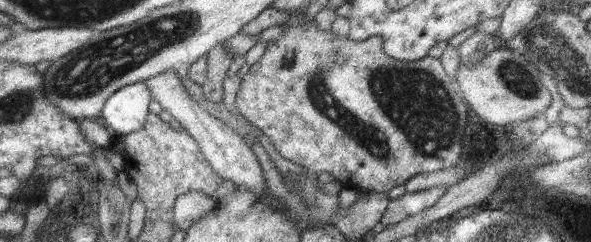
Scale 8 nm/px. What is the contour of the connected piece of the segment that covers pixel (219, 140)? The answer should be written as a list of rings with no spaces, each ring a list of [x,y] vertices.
[[[166,70],[141,82],[148,88],[151,99],[157,101],[161,109],[170,113],[171,119],[178,121],[181,129],[194,138],[204,159],[220,177],[231,181],[234,185],[244,186],[246,190],[255,193],[256,197],[263,197],[264,176],[250,145],[233,129],[203,110],[185,90],[180,76],[175,71]]]

